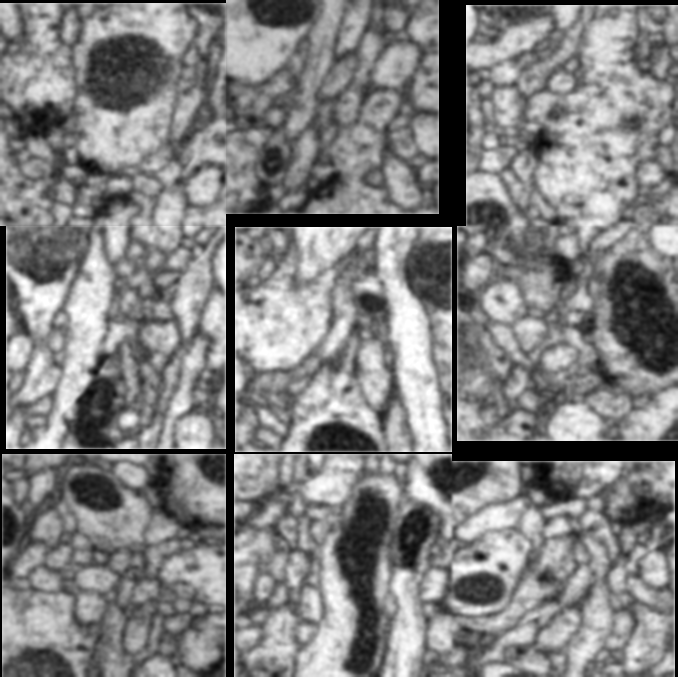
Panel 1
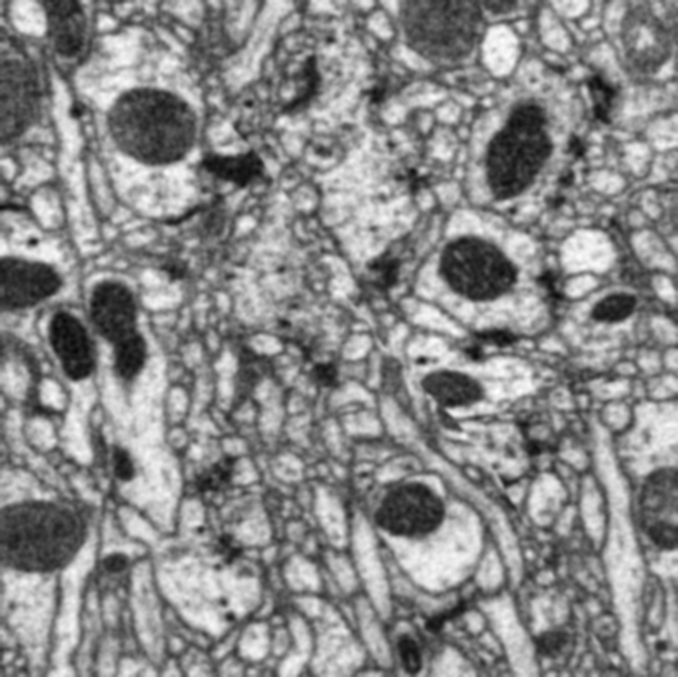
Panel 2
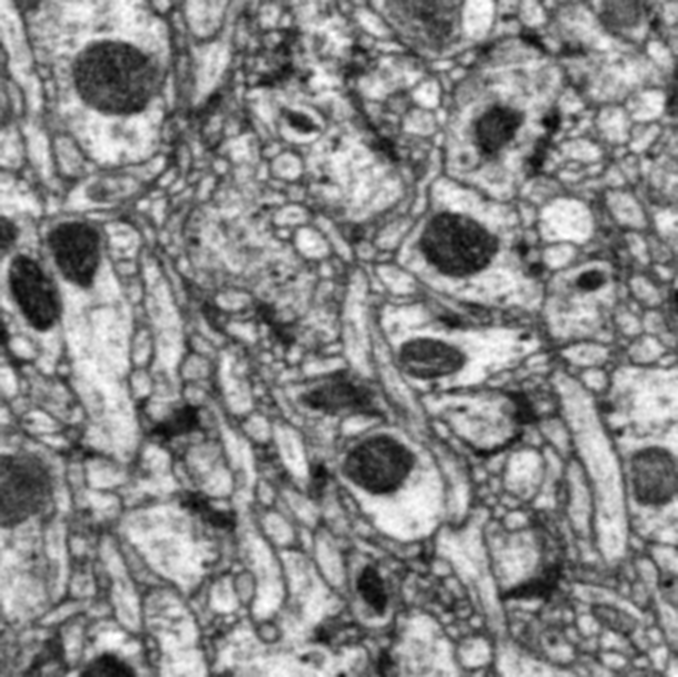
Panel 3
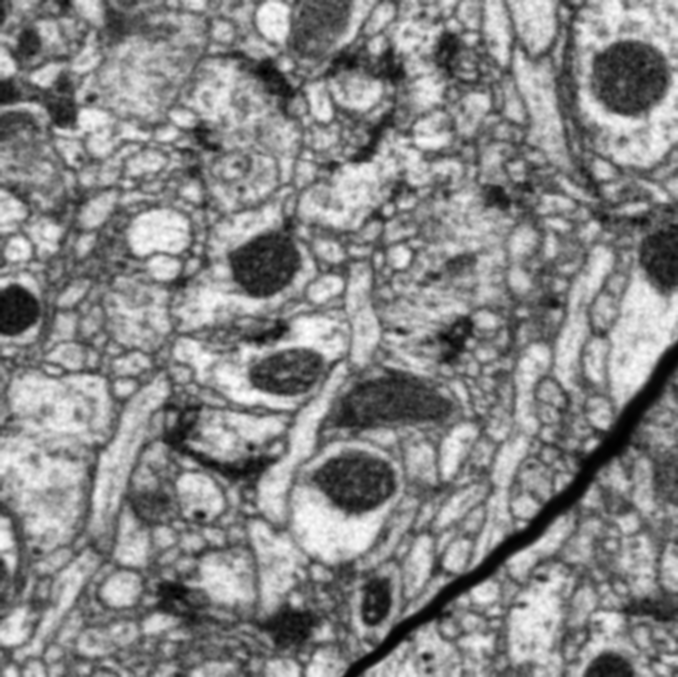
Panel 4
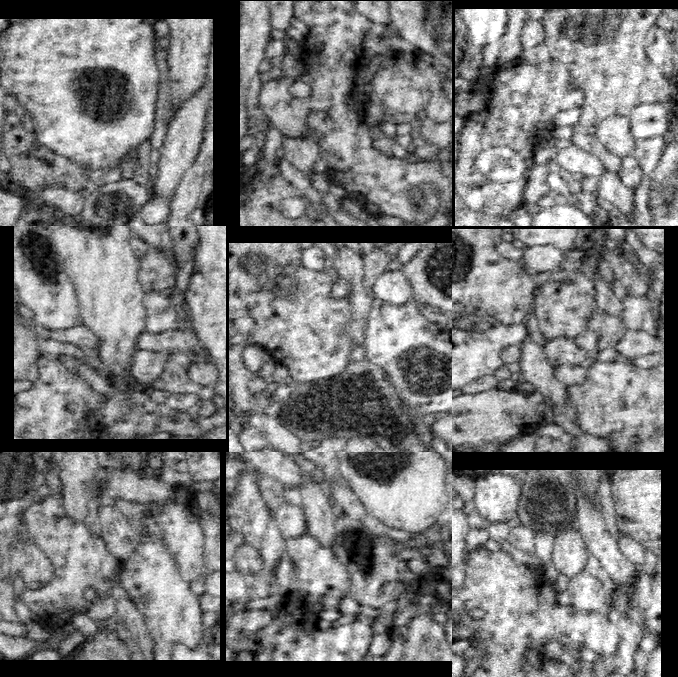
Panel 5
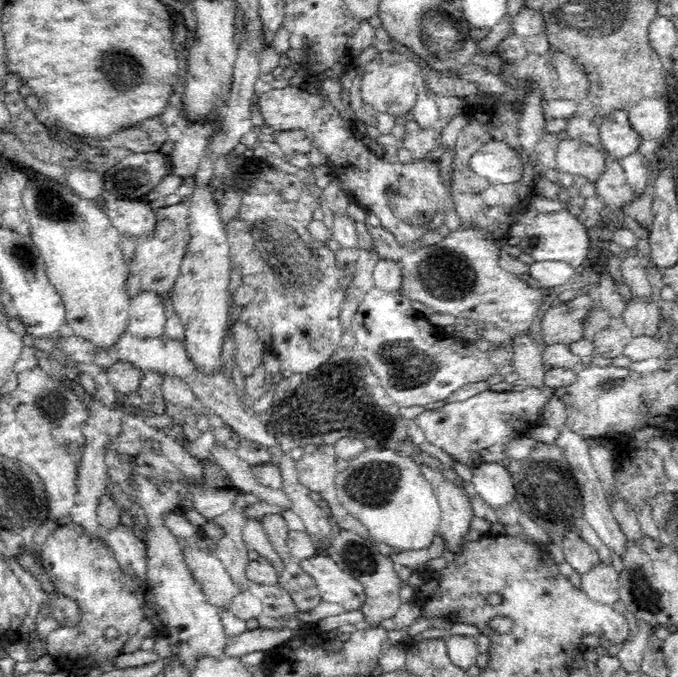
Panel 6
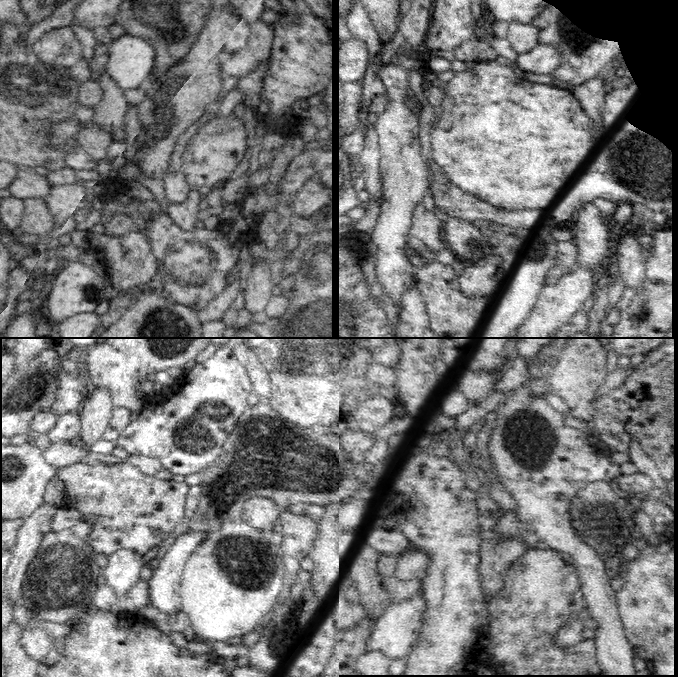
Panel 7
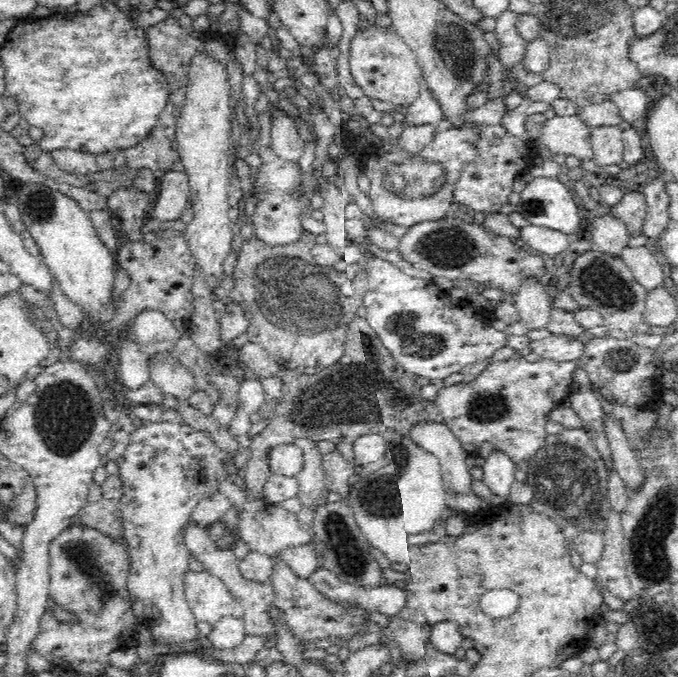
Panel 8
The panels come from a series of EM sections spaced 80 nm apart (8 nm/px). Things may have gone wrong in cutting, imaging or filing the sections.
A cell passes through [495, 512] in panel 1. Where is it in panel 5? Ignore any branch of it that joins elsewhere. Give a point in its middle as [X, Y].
[393, 289]

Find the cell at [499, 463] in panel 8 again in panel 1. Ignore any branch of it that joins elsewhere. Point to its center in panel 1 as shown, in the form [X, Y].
[157, 226]

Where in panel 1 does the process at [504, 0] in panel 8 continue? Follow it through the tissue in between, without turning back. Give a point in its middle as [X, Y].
[672, 232]

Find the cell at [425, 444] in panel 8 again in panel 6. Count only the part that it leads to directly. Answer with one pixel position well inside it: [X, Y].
[455, 506]

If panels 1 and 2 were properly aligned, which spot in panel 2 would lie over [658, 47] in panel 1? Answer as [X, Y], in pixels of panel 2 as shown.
[293, 78]

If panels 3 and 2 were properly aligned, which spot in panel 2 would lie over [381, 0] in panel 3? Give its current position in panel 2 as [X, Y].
[405, 28]

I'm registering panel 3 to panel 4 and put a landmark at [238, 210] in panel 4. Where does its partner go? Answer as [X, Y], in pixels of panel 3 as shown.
[489, 198]

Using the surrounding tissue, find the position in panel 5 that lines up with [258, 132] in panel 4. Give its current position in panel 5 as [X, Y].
[498, 130]

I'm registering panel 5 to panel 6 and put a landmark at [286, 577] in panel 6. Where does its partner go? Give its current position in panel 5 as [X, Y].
[274, 560]

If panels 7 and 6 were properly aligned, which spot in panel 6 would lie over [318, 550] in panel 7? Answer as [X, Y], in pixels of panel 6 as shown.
[307, 484]

